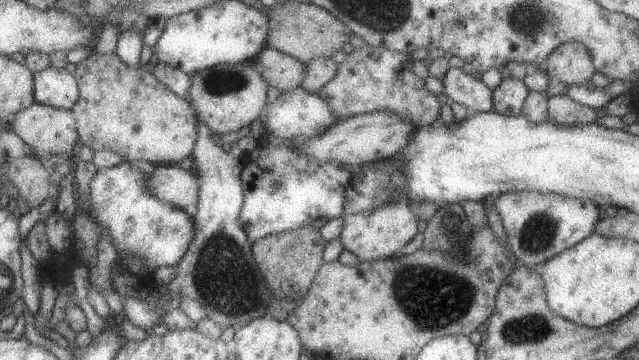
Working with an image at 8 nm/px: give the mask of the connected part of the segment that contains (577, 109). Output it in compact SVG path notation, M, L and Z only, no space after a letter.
M571 93L548 97L546 113L551 123L563 126L586 125L598 118L595 109L574 100Z

